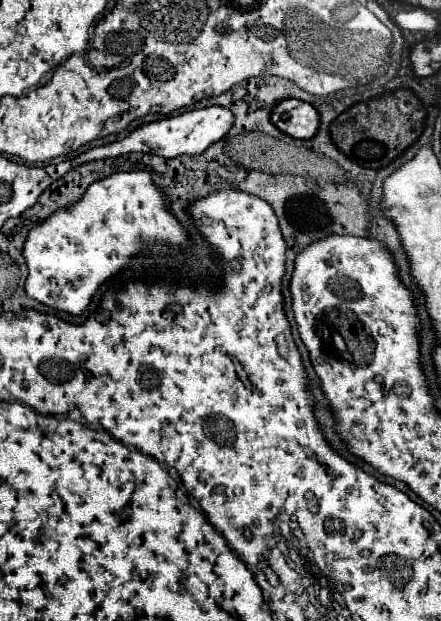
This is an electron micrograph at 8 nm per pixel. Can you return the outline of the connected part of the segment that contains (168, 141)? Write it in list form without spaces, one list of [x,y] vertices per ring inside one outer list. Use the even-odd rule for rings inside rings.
[[[209,106],[209,108],[201,108],[201,110],[191,110],[191,112],[185,112],[179,116],[171,116],[171,118],[143,124],[137,130],[133,130],[129,136],[125,136],[117,142],[103,144],[99,148],[91,148],[91,150],[87,150],[87,154],[81,154],[75,158],[75,166],[81,162],[97,160],[97,158],[115,158],[115,156],[121,156],[127,152],[157,154],[163,158],[177,158],[181,154],[203,154],[211,146],[211,142],[217,142],[217,140],[227,136],[231,124],[233,124],[233,114],[227,108]]]

